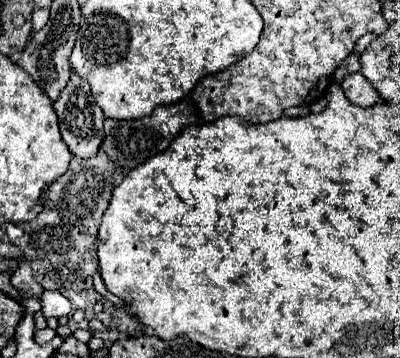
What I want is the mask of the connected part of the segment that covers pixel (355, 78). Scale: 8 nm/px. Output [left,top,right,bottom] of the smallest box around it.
[341,72,381,108]

